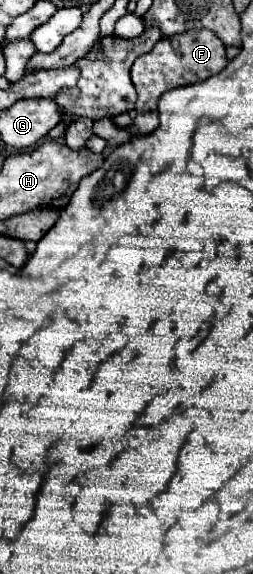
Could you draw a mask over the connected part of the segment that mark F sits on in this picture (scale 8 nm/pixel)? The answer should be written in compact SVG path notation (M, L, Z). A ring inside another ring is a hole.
M209 29L187 31L181 35L163 37L149 53L137 57L137 61L131 67L131 79L133 79L133 85L137 89L137 105L135 105L137 117L133 119L137 133L147 135L159 127L157 101L165 91L181 87L181 85L191 85L191 83L203 81L207 77L213 77L219 71L223 71L225 65L227 65L225 45Z

